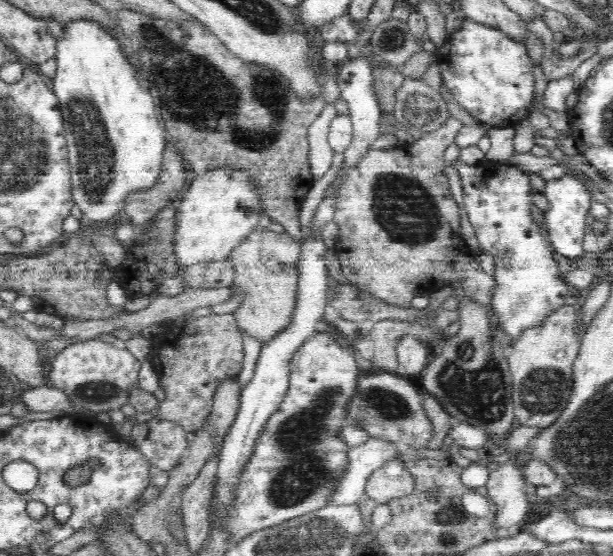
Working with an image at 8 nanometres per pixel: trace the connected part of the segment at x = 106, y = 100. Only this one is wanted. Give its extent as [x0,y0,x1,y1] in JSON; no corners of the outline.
[52,20,168,222]

